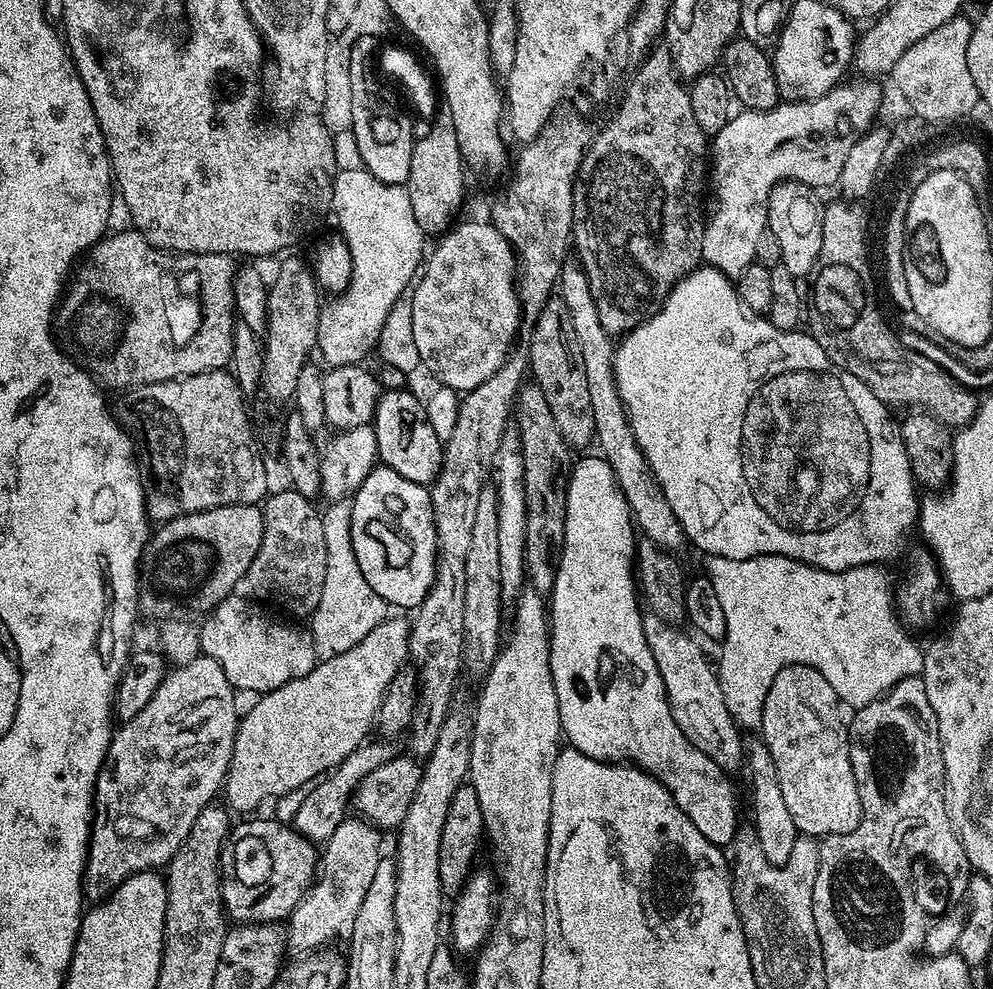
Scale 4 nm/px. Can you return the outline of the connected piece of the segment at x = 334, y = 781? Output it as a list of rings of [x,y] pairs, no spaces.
[[[365,742],[359,744],[337,768],[327,773],[326,778],[321,779],[319,783],[309,787],[307,791],[303,793],[303,795],[305,794],[304,801],[296,808],[294,827],[296,831],[300,832],[306,839],[313,842],[327,842],[334,834],[334,830],[338,830],[340,823],[346,819],[347,812],[344,811],[350,808],[350,805],[353,803],[356,787],[358,787],[371,772],[378,770],[378,766],[382,766],[387,760],[392,759],[394,755],[393,749],[388,749],[384,744],[372,743],[373,742]]]

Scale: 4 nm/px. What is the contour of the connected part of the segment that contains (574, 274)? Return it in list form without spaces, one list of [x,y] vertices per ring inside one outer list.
[[[565,263],[558,281],[558,296],[566,302],[566,310],[570,310],[570,318],[574,321],[574,330],[578,337],[578,347],[582,349],[582,362],[586,366],[586,386],[590,386],[590,406],[594,406],[595,443],[600,443],[599,451],[603,459],[608,460],[614,470],[618,486],[626,498],[628,509],[632,512],[635,527],[642,533],[643,539],[652,540],[659,548],[673,554],[679,553],[679,548],[686,544],[684,530],[674,510],[670,508],[662,486],[656,481],[648,459],[642,454],[634,438],[634,430],[628,421],[620,391],[616,389],[614,340],[602,326],[598,306],[594,304],[594,294],[590,294],[590,282],[579,263]]]

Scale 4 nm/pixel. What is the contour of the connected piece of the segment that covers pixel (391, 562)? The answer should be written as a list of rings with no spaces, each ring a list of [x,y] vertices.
[[[376,466],[351,497],[352,545],[354,558],[370,582],[374,594],[378,594],[393,609],[415,610],[426,598],[436,577],[436,522],[432,513],[432,493],[423,484],[415,484],[392,468]]]

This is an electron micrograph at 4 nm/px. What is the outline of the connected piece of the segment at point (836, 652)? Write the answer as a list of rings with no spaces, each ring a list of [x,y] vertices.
[[[708,556],[706,562],[708,562],[709,569],[707,568],[707,571],[712,578],[714,594],[718,594],[718,602],[722,602],[722,610],[726,614],[726,634],[722,641],[724,649],[720,652],[720,664],[718,660],[720,685],[722,686],[722,694],[726,698],[726,706],[730,710],[733,720],[741,729],[755,729],[759,725],[762,718],[762,706],[766,702],[766,694],[770,690],[770,682],[774,682],[778,670],[782,670],[788,664],[805,664],[819,670],[828,679],[830,686],[834,686],[837,701],[844,706],[849,704],[849,709],[852,710],[874,702],[895,684],[902,682],[902,678],[919,676],[923,673],[923,655],[916,654],[916,656],[912,656],[911,646],[904,644],[904,631],[906,631],[906,628],[898,615],[897,609],[894,607],[894,588],[891,578],[888,577],[887,567],[878,564],[867,564],[866,566],[858,566],[841,572],[827,572],[821,568],[815,568],[785,556],[751,556],[745,560]]]

